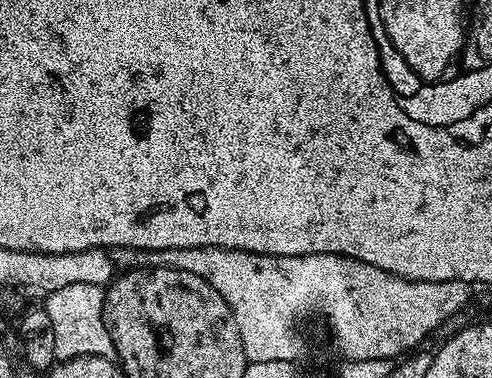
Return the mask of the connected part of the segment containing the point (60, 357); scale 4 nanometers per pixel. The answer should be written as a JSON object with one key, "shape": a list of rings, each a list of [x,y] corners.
{"shape":[[[70,283],[70,287],[61,287],[58,291],[47,294],[43,298],[42,308],[50,315],[54,327],[54,351],[57,362],[69,361],[75,357],[107,357],[115,358],[114,343],[110,339],[110,331],[104,322],[105,286],[94,283]]]}

